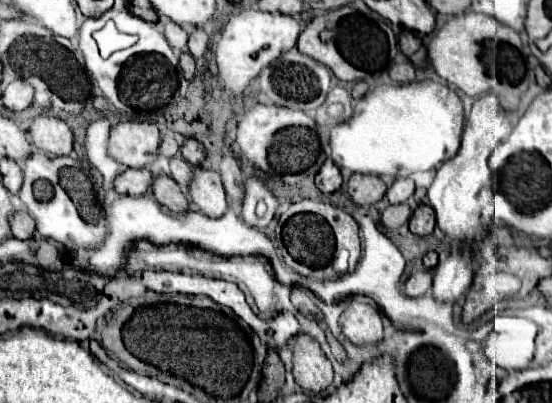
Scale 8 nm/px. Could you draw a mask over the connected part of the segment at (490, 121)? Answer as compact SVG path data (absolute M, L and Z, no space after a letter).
M487 93L473 103L473 109L465 121L465 131L457 155L439 167L435 181L427 191L429 205L437 215L437 225L447 235L455 239L473 239L483 235L493 223L493 183L487 159L491 151L503 139L507 139L517 119L517 111L503 111L503 107L499 107L495 93Z

